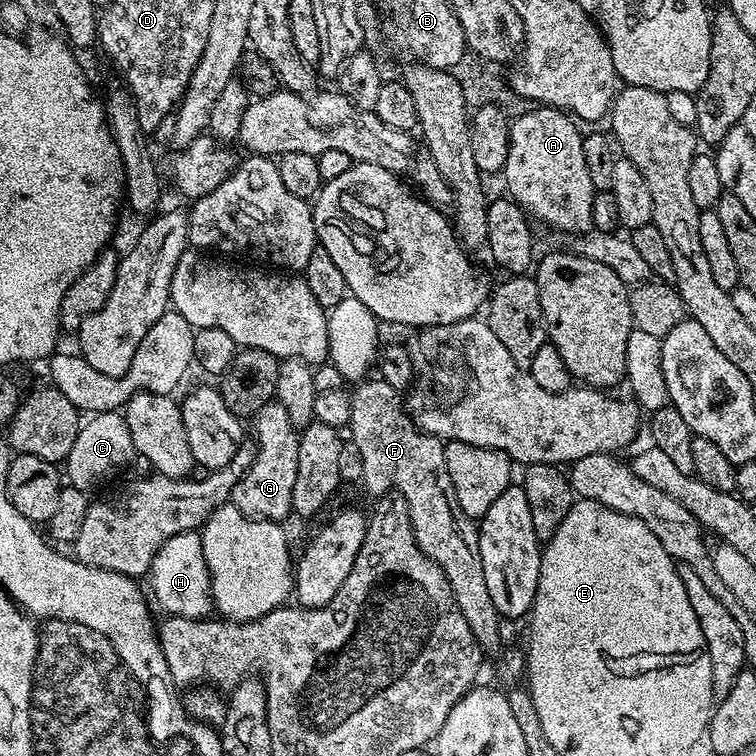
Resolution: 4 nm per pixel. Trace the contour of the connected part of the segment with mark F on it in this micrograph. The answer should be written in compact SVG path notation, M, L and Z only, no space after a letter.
M368 378L353 388L356 389L350 392L352 401L347 431L352 432L352 444L360 455L365 486L376 498L391 491L406 498L408 520L412 523L420 553L444 571L457 609L462 610L462 618L466 618L481 649L491 654L496 648L496 652L501 647L498 636L501 615L494 602L490 602L490 590L486 590L477 521L462 514L458 494L454 494L454 482L450 482L450 470L446 470L445 441L437 436L427 436L417 428L402 407L401 393L385 380Z

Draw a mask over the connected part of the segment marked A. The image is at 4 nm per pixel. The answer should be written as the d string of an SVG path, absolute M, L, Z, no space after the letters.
M532 106L529 112L521 114L517 120L511 121L508 133L510 146L506 154L506 162L502 179L508 187L507 195L515 200L533 221L541 220L548 228L556 232L565 232L568 238L581 236L593 230L592 211L597 190L590 182L590 170L586 170L586 154L582 154L584 136L579 132L577 121L551 106Z

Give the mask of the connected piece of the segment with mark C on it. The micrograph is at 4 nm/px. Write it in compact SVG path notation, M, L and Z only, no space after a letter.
M119 411L95 413L81 425L74 446L64 461L64 474L66 480L68 476L67 483L71 487L91 492L90 490L116 477L122 470L127 467L129 469L135 457L136 450L125 417Z

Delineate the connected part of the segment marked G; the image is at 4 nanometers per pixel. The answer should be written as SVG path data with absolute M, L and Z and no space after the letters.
M273 400L253 417L255 452L250 470L239 480L231 492L231 503L242 514L257 520L276 523L292 512L293 490L298 476L299 433L286 408Z

